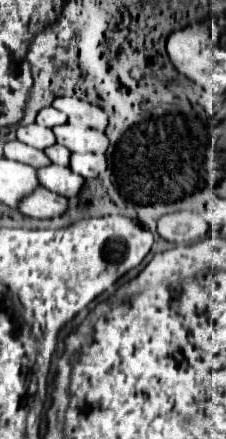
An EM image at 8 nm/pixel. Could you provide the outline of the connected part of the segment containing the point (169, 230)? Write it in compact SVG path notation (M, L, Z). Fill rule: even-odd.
M174 212L158 220L158 234L172 244L192 244L208 234L208 224L196 212Z

